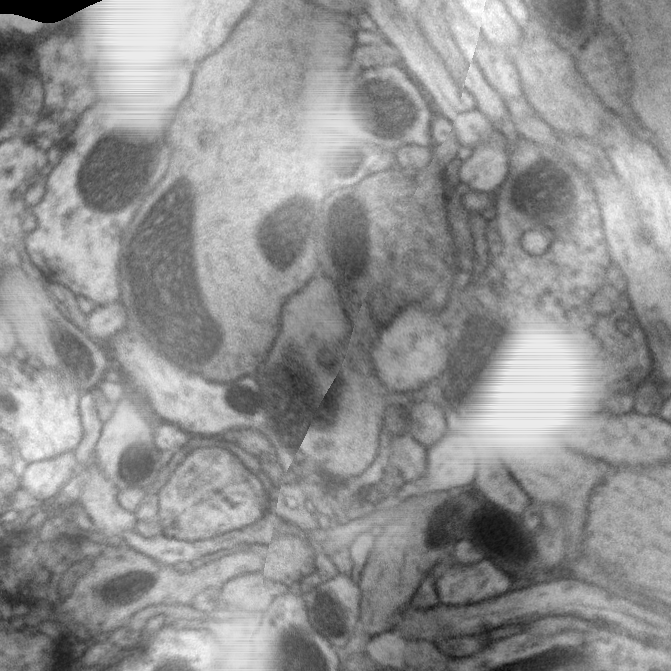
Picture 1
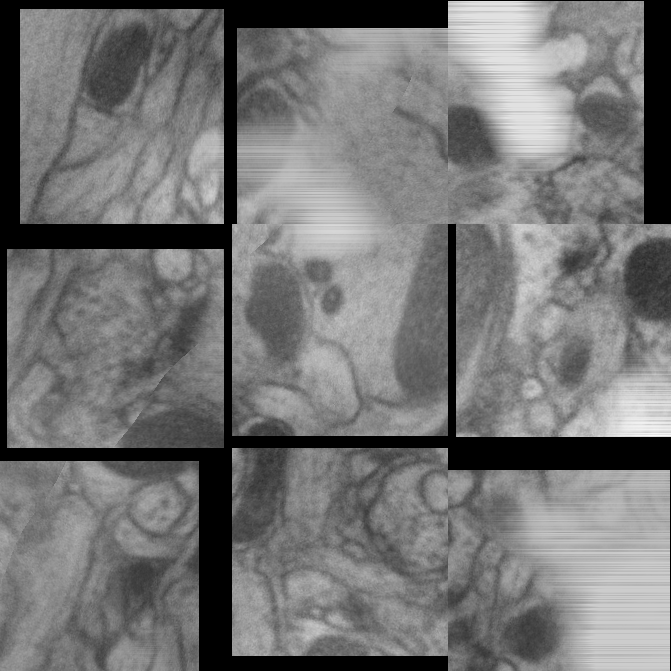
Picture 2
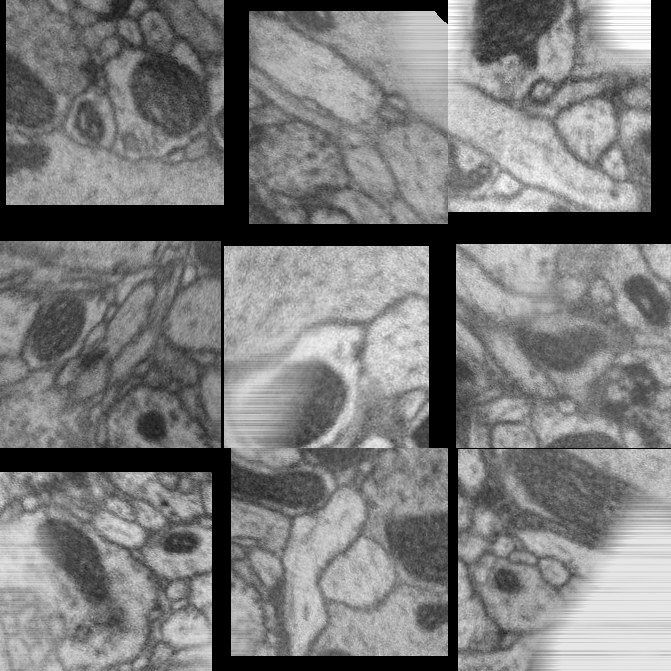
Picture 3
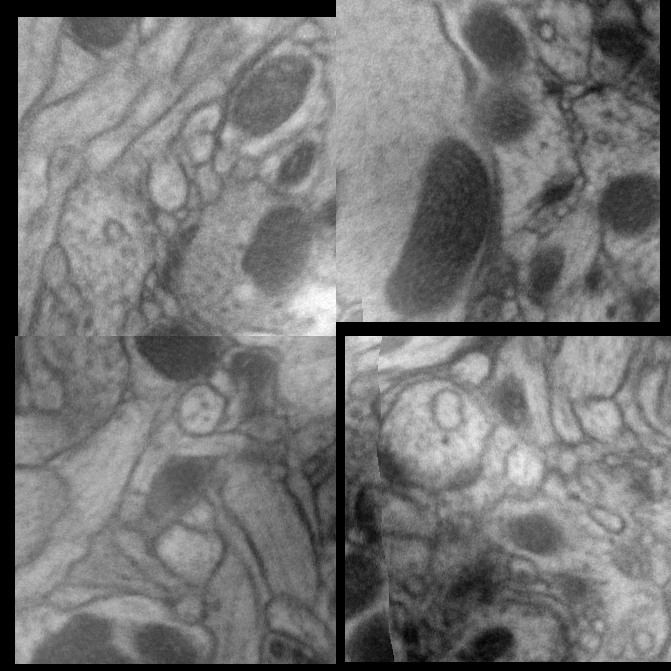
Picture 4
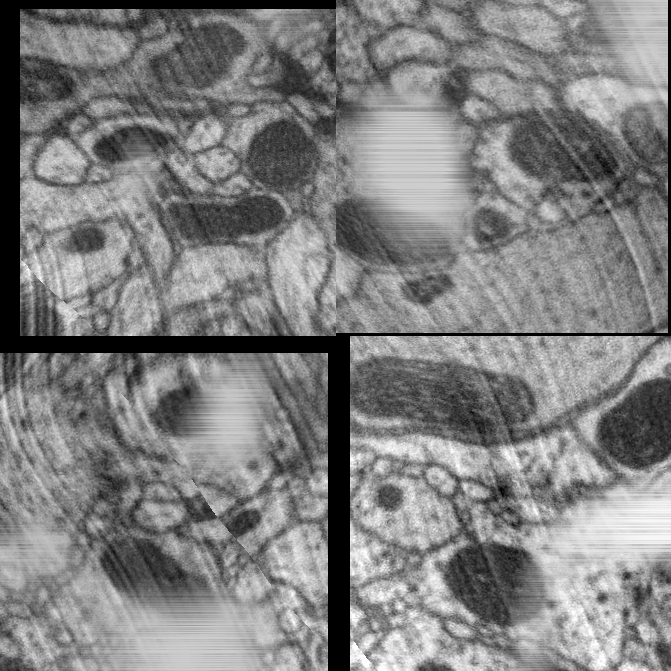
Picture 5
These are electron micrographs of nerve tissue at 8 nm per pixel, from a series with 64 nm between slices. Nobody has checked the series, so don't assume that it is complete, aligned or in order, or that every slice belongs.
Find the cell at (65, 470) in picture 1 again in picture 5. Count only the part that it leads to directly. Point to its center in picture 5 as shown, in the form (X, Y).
(254, 582)

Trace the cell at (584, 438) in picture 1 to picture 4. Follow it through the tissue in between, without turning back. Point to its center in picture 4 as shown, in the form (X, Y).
(25, 442)

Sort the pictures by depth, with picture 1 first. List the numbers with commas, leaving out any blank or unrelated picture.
1, 4, 2, 3, 5

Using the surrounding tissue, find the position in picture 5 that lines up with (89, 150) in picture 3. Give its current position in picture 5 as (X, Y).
(504, 246)

